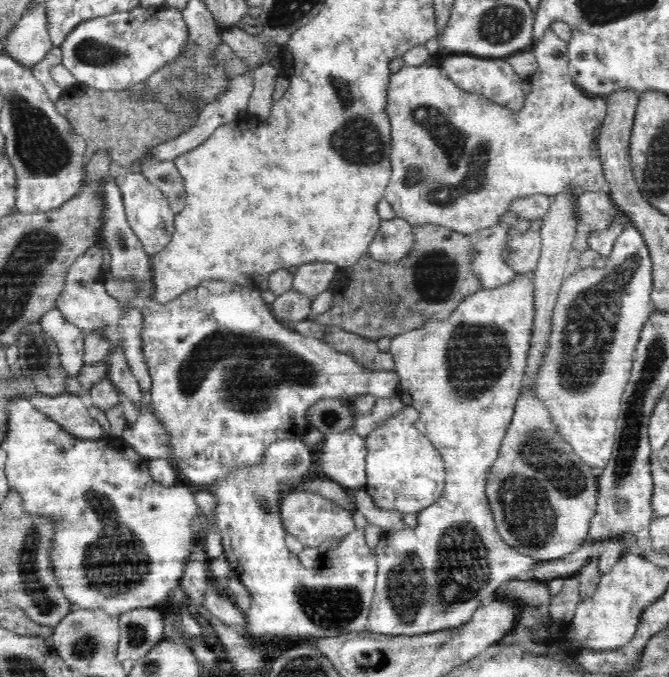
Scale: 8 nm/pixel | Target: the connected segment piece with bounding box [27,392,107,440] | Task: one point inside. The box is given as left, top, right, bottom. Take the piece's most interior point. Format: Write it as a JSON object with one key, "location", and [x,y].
{"location":[67,410]}

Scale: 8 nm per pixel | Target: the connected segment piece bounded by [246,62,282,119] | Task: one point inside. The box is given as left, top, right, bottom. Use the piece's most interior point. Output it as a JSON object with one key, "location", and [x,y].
{"location":[261,102]}

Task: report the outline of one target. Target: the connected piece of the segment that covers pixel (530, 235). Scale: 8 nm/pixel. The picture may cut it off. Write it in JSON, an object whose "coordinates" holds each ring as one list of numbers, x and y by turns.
{"coordinates":[[528,230,508,242,510,247,510,264,516,273,532,273,541,255,541,230]]}

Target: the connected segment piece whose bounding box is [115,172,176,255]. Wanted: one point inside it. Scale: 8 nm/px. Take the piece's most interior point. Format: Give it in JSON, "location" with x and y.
{"location":[150,216]}

